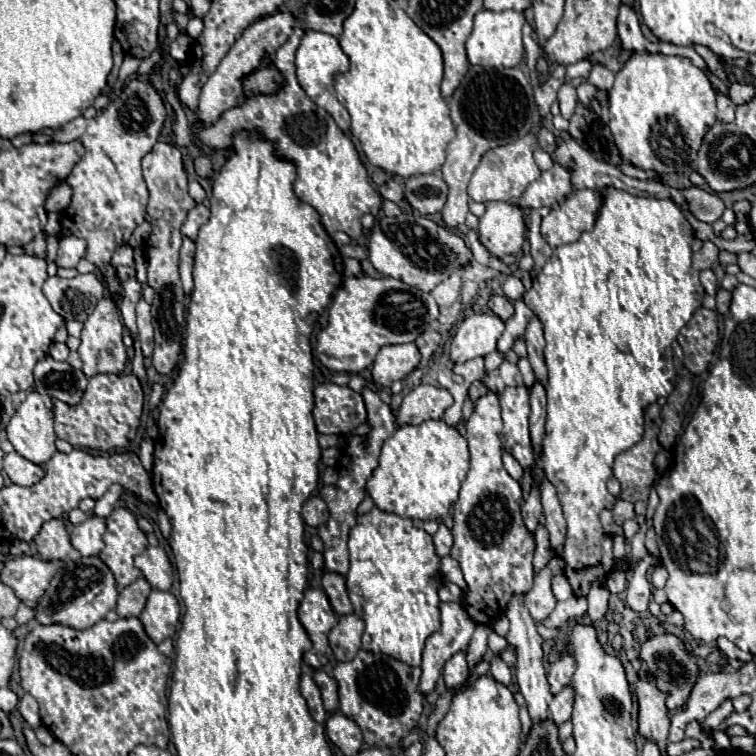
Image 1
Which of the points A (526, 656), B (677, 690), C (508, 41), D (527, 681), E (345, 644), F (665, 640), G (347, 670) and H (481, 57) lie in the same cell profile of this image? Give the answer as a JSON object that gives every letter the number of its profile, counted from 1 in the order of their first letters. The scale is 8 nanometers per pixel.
{"A":1,"B":2,"C":3,"D":1,"E":4,"F":2,"G":5,"H":3}

